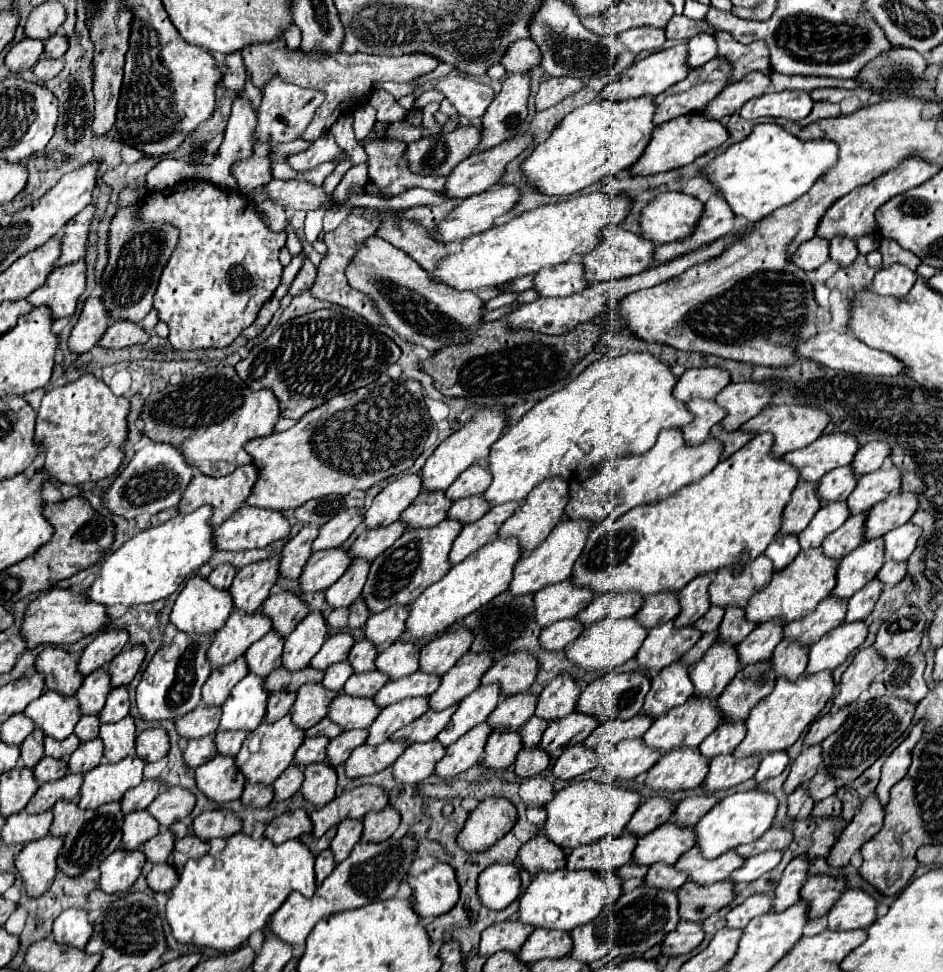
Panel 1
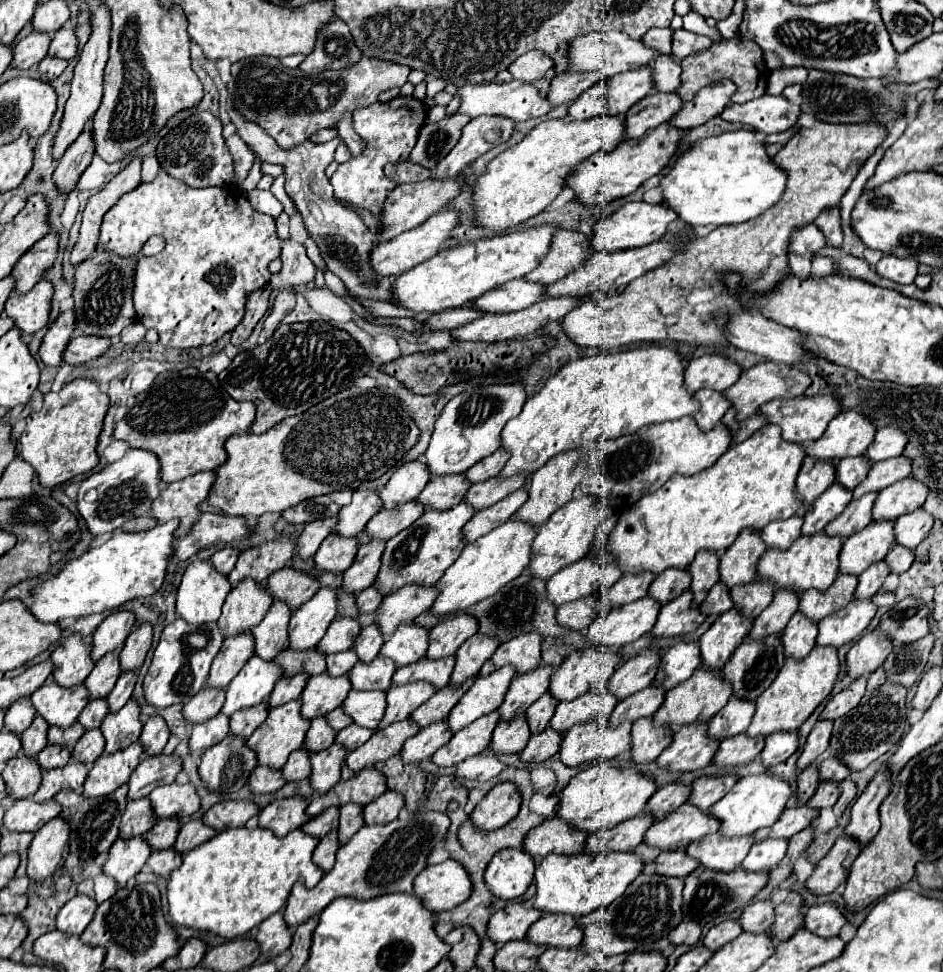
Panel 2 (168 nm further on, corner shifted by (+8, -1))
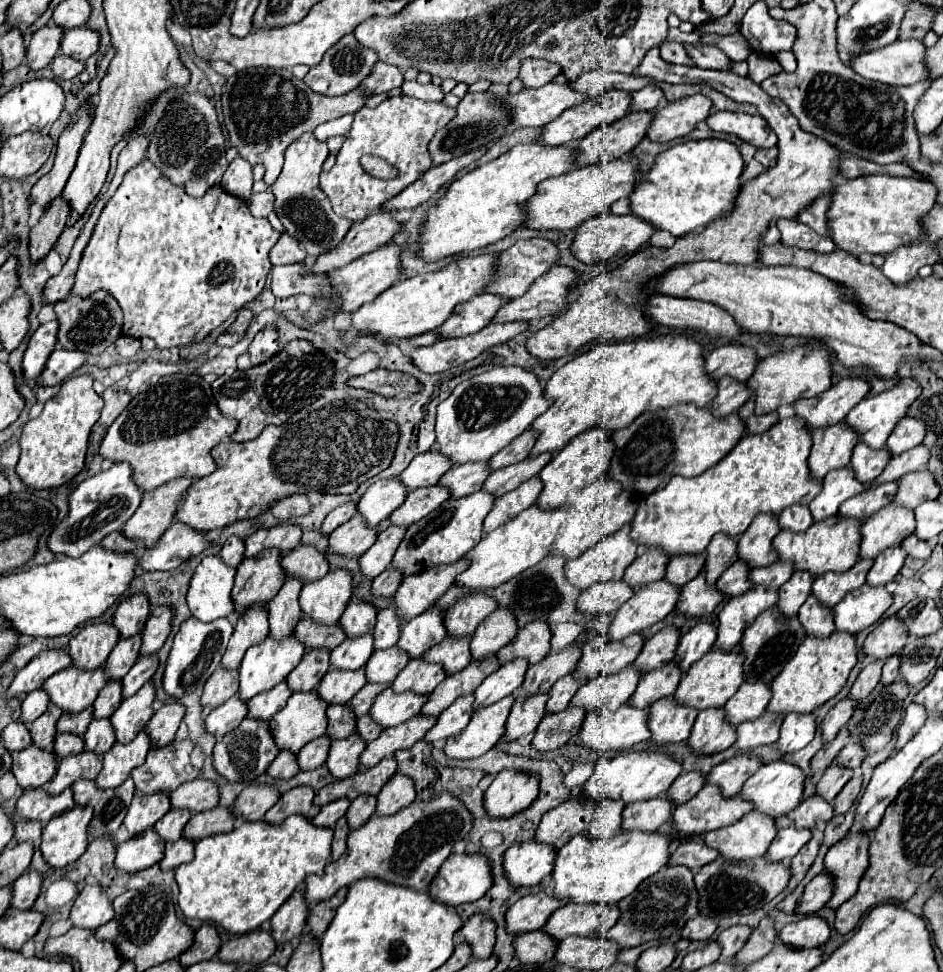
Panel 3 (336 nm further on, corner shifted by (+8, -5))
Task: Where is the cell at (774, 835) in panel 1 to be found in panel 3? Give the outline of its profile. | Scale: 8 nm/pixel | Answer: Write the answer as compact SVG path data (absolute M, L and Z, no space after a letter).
M821 796L805 798L795 810L789 812L789 820L793 828L799 830L813 830L817 826L817 820L829 822L833 818L833 806L825 802Z

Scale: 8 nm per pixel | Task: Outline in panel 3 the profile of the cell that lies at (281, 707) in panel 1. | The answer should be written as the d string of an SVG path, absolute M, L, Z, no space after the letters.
M309 650L285 680L291 692L313 690L329 670L329 650Z

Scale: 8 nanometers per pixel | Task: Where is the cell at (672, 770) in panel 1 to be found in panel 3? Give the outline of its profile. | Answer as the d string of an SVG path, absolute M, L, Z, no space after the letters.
M703 710L699 712L687 746L693 754L709 756L717 754L733 744L735 728L725 722L725 712L721 710Z

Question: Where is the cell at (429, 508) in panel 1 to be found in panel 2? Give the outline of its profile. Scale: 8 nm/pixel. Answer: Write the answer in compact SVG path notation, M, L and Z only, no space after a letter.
M445 474L445 478L431 478L417 500L427 508L449 510L465 498L469 486L471 484L465 482L465 474Z

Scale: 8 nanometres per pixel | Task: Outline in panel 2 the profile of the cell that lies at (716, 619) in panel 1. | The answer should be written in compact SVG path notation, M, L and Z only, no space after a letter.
M717 582L709 590L705 602L701 604L701 612L703 614L723 614L729 608L733 608L733 600L729 596L729 588L725 588L725 586L721 586L721 582Z

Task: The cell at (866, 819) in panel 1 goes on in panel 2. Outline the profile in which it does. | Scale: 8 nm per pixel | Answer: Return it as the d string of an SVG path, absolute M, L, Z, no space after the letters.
M841 836L833 844L829 854L817 864L815 872L809 876L807 880L809 892L813 892L815 896L835 892L839 884L847 882L851 864L855 862L857 856L859 856L859 844L853 838Z

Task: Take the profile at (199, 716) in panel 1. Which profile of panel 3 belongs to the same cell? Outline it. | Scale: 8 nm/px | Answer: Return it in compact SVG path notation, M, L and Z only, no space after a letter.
M221 670L213 672L205 682L201 706L203 708L217 708L227 702L233 694L237 694L237 670Z

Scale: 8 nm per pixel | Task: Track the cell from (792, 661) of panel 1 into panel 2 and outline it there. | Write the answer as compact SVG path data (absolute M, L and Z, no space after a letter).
M795 612L781 636L785 646L785 656L797 660L805 658L815 646L817 632L819 632L817 622L809 622L809 618L805 618L801 612Z

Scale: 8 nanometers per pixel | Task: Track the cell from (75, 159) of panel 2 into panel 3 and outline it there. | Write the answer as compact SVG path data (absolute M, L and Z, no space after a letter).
M57 196L51 200L51 204L45 208L45 212L39 218L39 224L35 224L31 228L29 240L31 240L31 260L41 260L47 256L49 248L53 246L53 242L61 236L61 230L65 228L69 216L71 216L71 206L63 196Z

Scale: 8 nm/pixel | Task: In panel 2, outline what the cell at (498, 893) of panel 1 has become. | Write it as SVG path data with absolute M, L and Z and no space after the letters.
M521 848L499 850L485 870L487 888L501 900L519 898L533 882L535 860Z

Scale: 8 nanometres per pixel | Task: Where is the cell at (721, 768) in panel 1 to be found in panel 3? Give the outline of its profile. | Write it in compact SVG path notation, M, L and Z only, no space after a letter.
M761 714L757 720L751 720L747 724L743 722L737 726L737 740L733 746L747 752L757 746L773 744L779 738L781 722L783 718L765 718L765 714Z

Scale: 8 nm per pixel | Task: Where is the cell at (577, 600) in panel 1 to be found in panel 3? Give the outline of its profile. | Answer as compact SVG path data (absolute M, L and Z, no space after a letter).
M623 526L619 532L597 542L597 546L585 550L583 556L569 560L565 564L565 578L579 590L587 590L601 580L617 582L635 556L637 546L629 542L629 526Z

